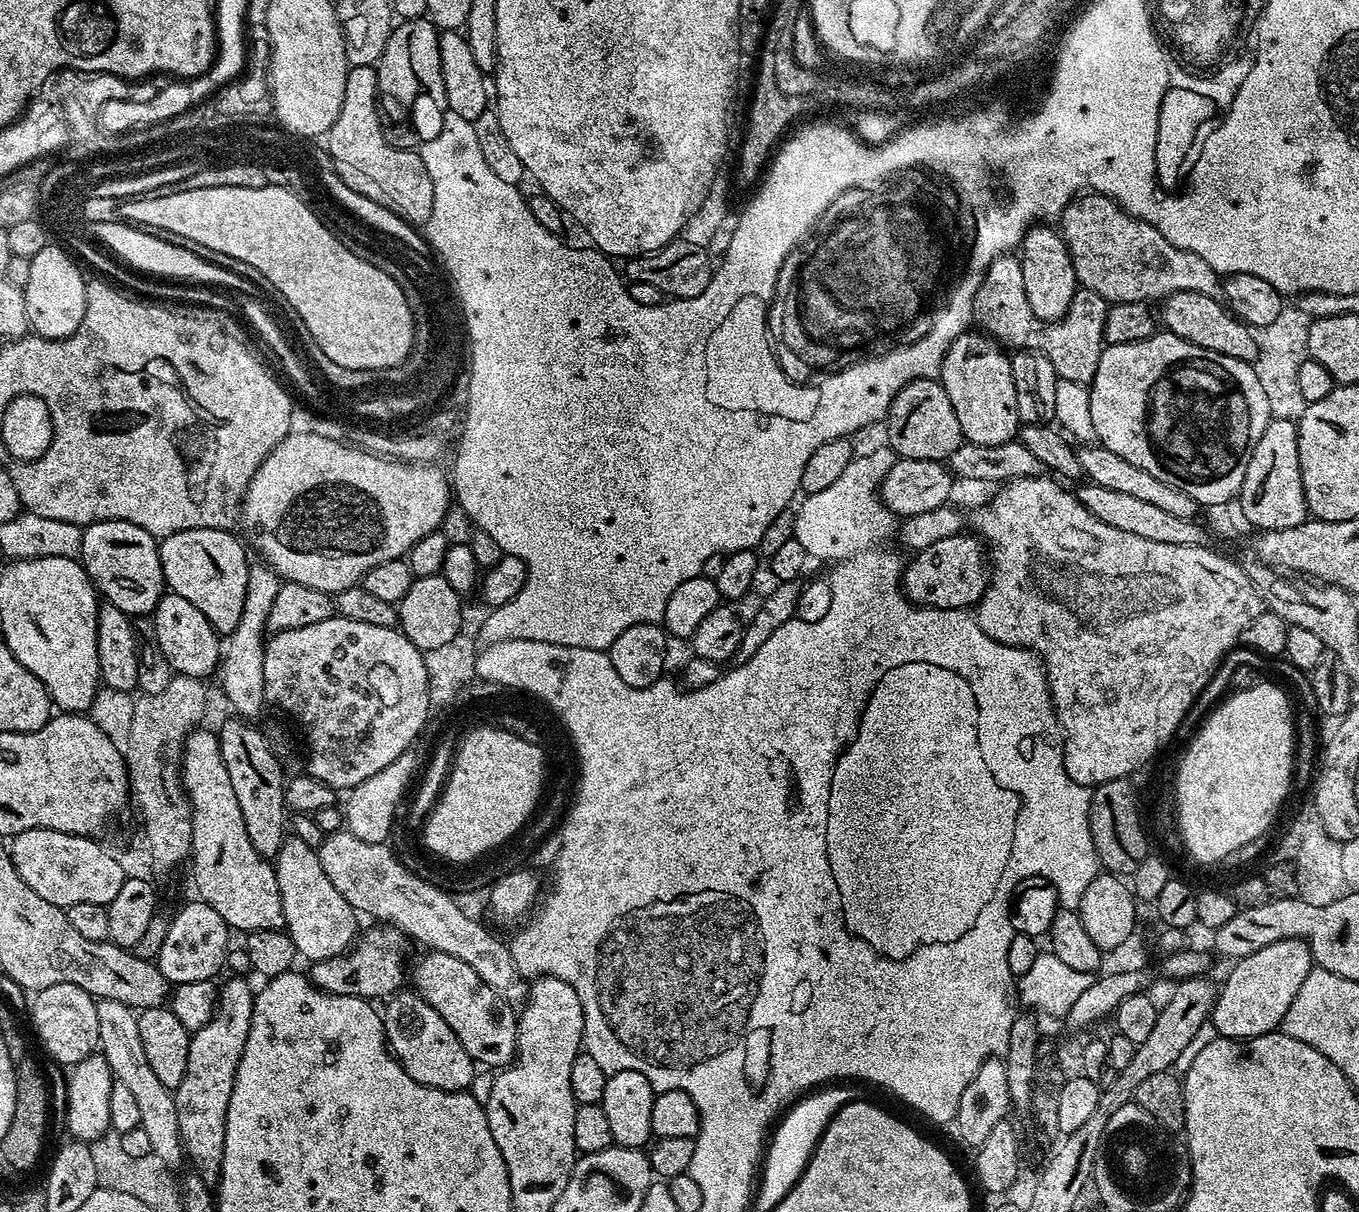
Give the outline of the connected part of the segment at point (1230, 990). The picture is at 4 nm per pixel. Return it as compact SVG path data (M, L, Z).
M1283 940L1254 950L1254 954L1235 961L1231 967L1224 985L1219 985L1210 1023L1216 1028L1217 1037L1246 1041L1277 1031L1283 1025L1286 1010L1290 1010L1290 1002L1302 990L1314 961L1305 940Z

